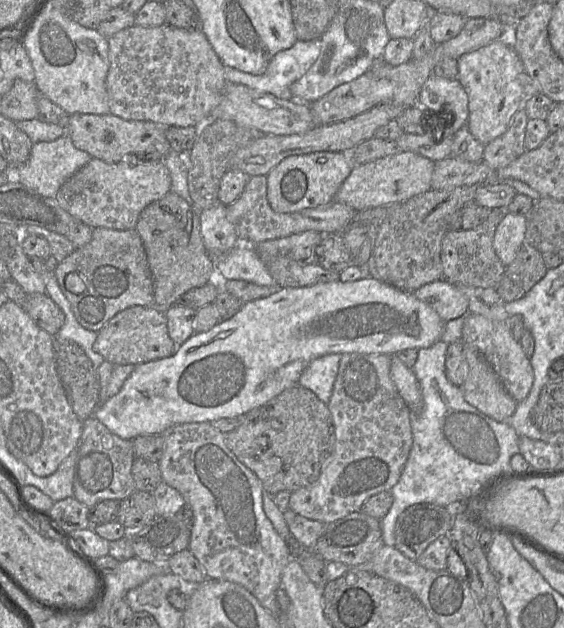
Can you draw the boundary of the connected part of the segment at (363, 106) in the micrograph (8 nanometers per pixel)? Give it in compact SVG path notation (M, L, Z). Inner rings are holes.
M369 72L337 86L308 104L317 125L329 125L356 117L371 108L390 103L394 86L388 79L376 78Z

